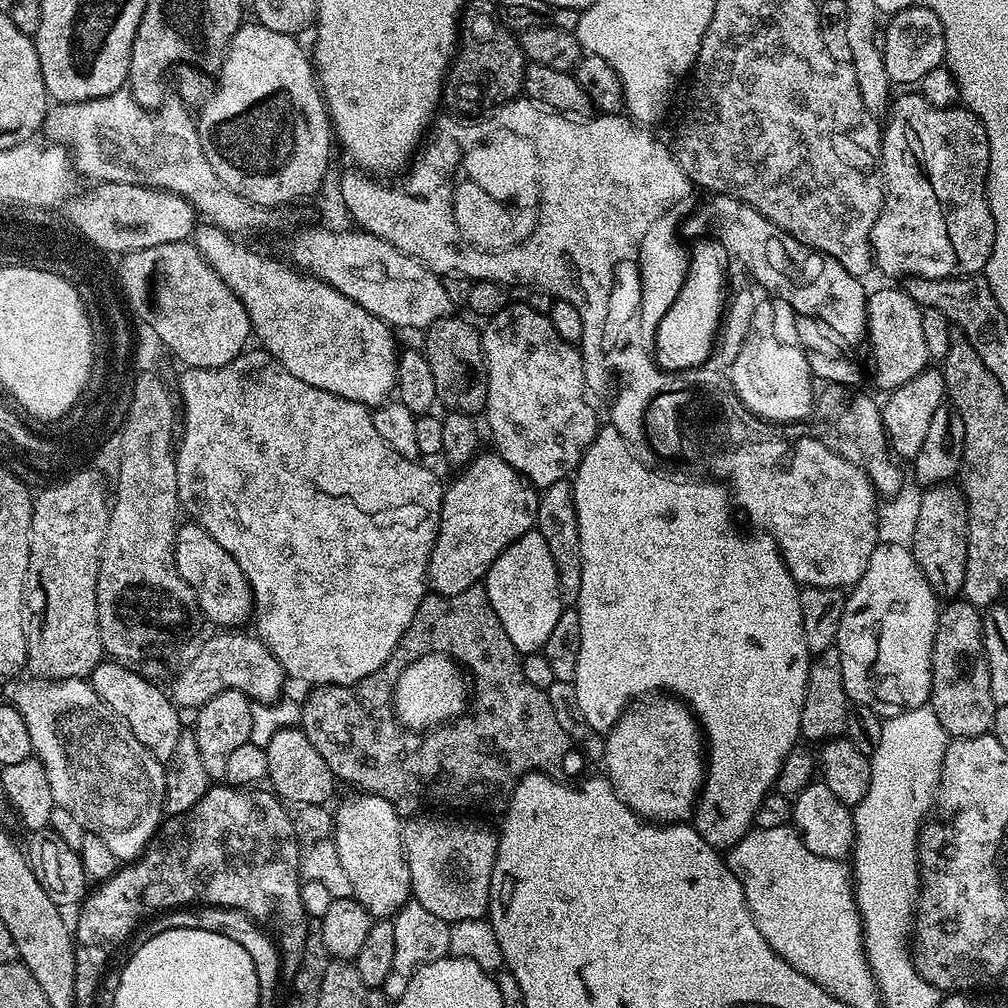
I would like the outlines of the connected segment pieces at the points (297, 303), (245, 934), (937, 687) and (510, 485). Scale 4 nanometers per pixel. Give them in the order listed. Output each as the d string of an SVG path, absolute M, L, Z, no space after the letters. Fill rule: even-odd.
M201 223L194 243L204 261L212 267L214 274L230 286L232 293L242 302L250 322L254 325L254 336L259 347L273 356L294 378L315 388L321 388L359 404L379 406L393 395L396 387L396 361L398 347L393 329L376 316L371 316L358 302L350 302L346 294L334 290L326 282L289 266L283 259L271 260L252 248L236 241L231 232L224 232L217 224Z
M185 906L161 912L153 916L151 920L141 924L132 933L130 937L131 947L133 949L140 948L146 942L150 942L150 938L154 938L158 934L166 934L166 930L210 930L214 934L222 934L226 938L238 942L238 946L242 946L242 950L246 950L246 954L250 954L250 958L254 962L254 970L260 979L261 989L266 990L272 980L281 979L280 953L274 943L273 937L261 925L257 924L252 917L241 912L238 908Z
M952 598L939 609L932 643L932 694L930 706L949 737L982 736L991 733L998 705L990 694L990 666L984 649L981 609L969 600Z
M481 451L459 469L457 476L460 477L444 489L440 508L440 531L436 534L436 545L428 559L426 580L431 591L437 596L462 594L462 590L481 583L507 544L514 543L518 538L522 538L522 534L533 531L536 526L536 511L540 501L537 489L516 472L514 466L507 464L499 452Z

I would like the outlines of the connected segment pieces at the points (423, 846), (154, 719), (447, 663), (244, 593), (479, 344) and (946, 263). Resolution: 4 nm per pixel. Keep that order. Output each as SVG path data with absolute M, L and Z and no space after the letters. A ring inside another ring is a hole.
M420 814L403 825L404 853L410 866L411 899L426 906L430 914L448 921L449 925L463 920L482 920L488 915L490 878L494 874L497 833L488 828L475 828L464 820L443 820L440 814Z
M101 662L90 675L91 686L98 698L102 698L102 702L106 702L106 706L114 709L124 719L126 726L130 726L134 738L138 738L138 742L142 742L142 746L146 746L156 760L166 762L174 754L174 746L178 746L182 731L181 713L165 689L163 692L156 682L132 668L135 667L120 662Z
M431 652L420 656L413 664L406 666L406 670L402 670L396 683L396 693L392 695L392 706L396 718L408 730L427 730L445 722L451 722L466 711L469 703L470 688L466 683L466 676L461 665L457 664L451 656L444 656L441 652Z
M195 522L181 523L176 530L176 565L178 566L178 574L182 574L182 578L186 578L186 582L194 590L194 594L200 603L200 611L203 619L208 620L212 624L221 624L219 627L224 630L239 629L239 624L244 624L253 619L254 605L252 603L252 587L246 578L246 574L242 570L242 566L238 566L238 562L226 550L222 550L222 546L218 546L218 542L214 542L214 538L210 538L210 534L202 525Z
M445 316L428 325L422 346L427 361L430 362L439 403L445 404L443 407L453 412L483 413L488 403L487 379L481 375L474 376L470 372L470 366L480 366L483 363L483 339L478 328L475 329L458 316Z
M919 94L897 95L891 101L887 120L880 142L884 205L872 231L875 267L881 268L888 276L901 278L950 279L983 273L992 253L996 233L988 205L990 142L986 138L986 126L982 126L980 119L966 107L930 106L930 102Z

